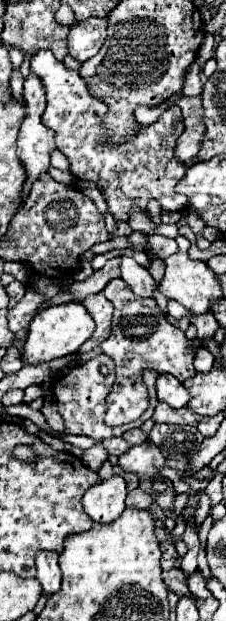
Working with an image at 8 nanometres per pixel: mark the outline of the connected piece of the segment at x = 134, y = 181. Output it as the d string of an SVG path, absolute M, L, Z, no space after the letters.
M41 49L31 57L31 73L37 75L45 87L47 109L43 113L43 123L55 131L57 149L63 151L69 159L71 173L75 177L95 181L103 187L109 211L117 221L129 219L129 209L133 203L145 209L149 199L157 199L163 211L185 209L187 197L175 193L177 181L185 175L185 163L173 157L175 143L185 129L181 121L181 109L177 105L165 109L155 123L139 125L137 133L131 135L125 143L111 145L105 143L103 127L107 105L87 91L77 71L67 69L53 57L53 53Z

